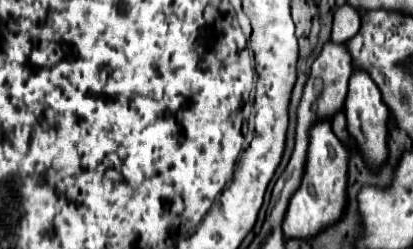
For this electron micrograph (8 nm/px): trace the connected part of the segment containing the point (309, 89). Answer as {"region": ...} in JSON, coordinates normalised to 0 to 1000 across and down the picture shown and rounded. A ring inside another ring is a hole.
{"region":[[[792,161],[772,209],[772,225],[763,233],[753,289],[743,305],[743,329],[734,345],[734,386],[724,402],[719,426],[719,514],[714,514],[714,546],[724,546],[724,530],[734,530],[734,514],[753,514],[753,498],[772,474],[801,474],[816,442],[831,434],[835,410],[835,378],[840,378],[840,329],[850,305],[850,217],[840,201],[835,177],[811,177],[801,161]]]}

